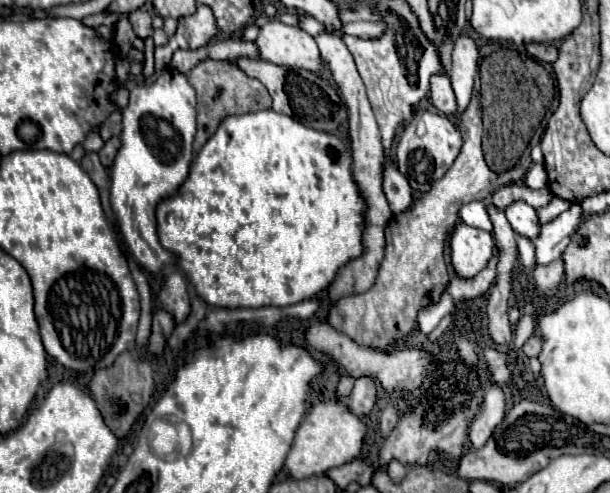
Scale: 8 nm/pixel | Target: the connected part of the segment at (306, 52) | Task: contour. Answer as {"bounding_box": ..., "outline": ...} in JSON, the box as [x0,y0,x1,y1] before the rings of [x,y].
{"bounding_box":[255,19,323,71],"outline":[[[277,19],[259,27],[255,45],[259,49],[259,57],[275,65],[319,71],[323,63],[317,43],[309,33]]]}

